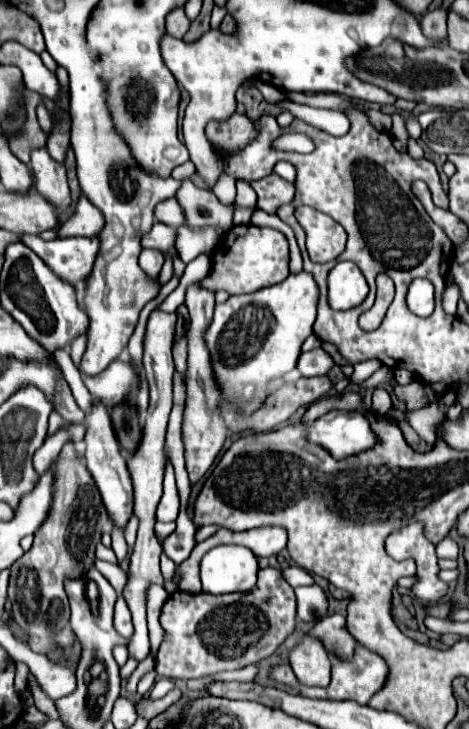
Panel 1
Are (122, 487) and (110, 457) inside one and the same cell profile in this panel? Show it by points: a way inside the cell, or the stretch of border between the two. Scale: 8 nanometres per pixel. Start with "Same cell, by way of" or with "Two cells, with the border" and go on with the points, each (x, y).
Same cell, by way of (116, 484)

